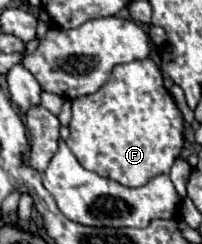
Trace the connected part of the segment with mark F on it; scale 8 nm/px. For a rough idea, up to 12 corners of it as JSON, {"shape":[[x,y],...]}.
{"shape":[[154,59],[72,101],[66,145],[124,187],[170,173],[184,119]]}

